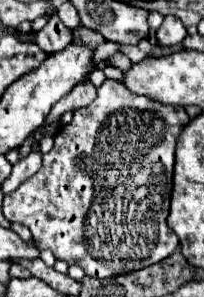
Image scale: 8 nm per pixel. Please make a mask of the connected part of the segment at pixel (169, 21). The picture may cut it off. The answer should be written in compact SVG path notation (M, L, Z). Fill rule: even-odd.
M166 17L162 27L156 31L156 37L158 37L158 45L172 47L172 45L178 45L184 41L186 29L176 17Z

